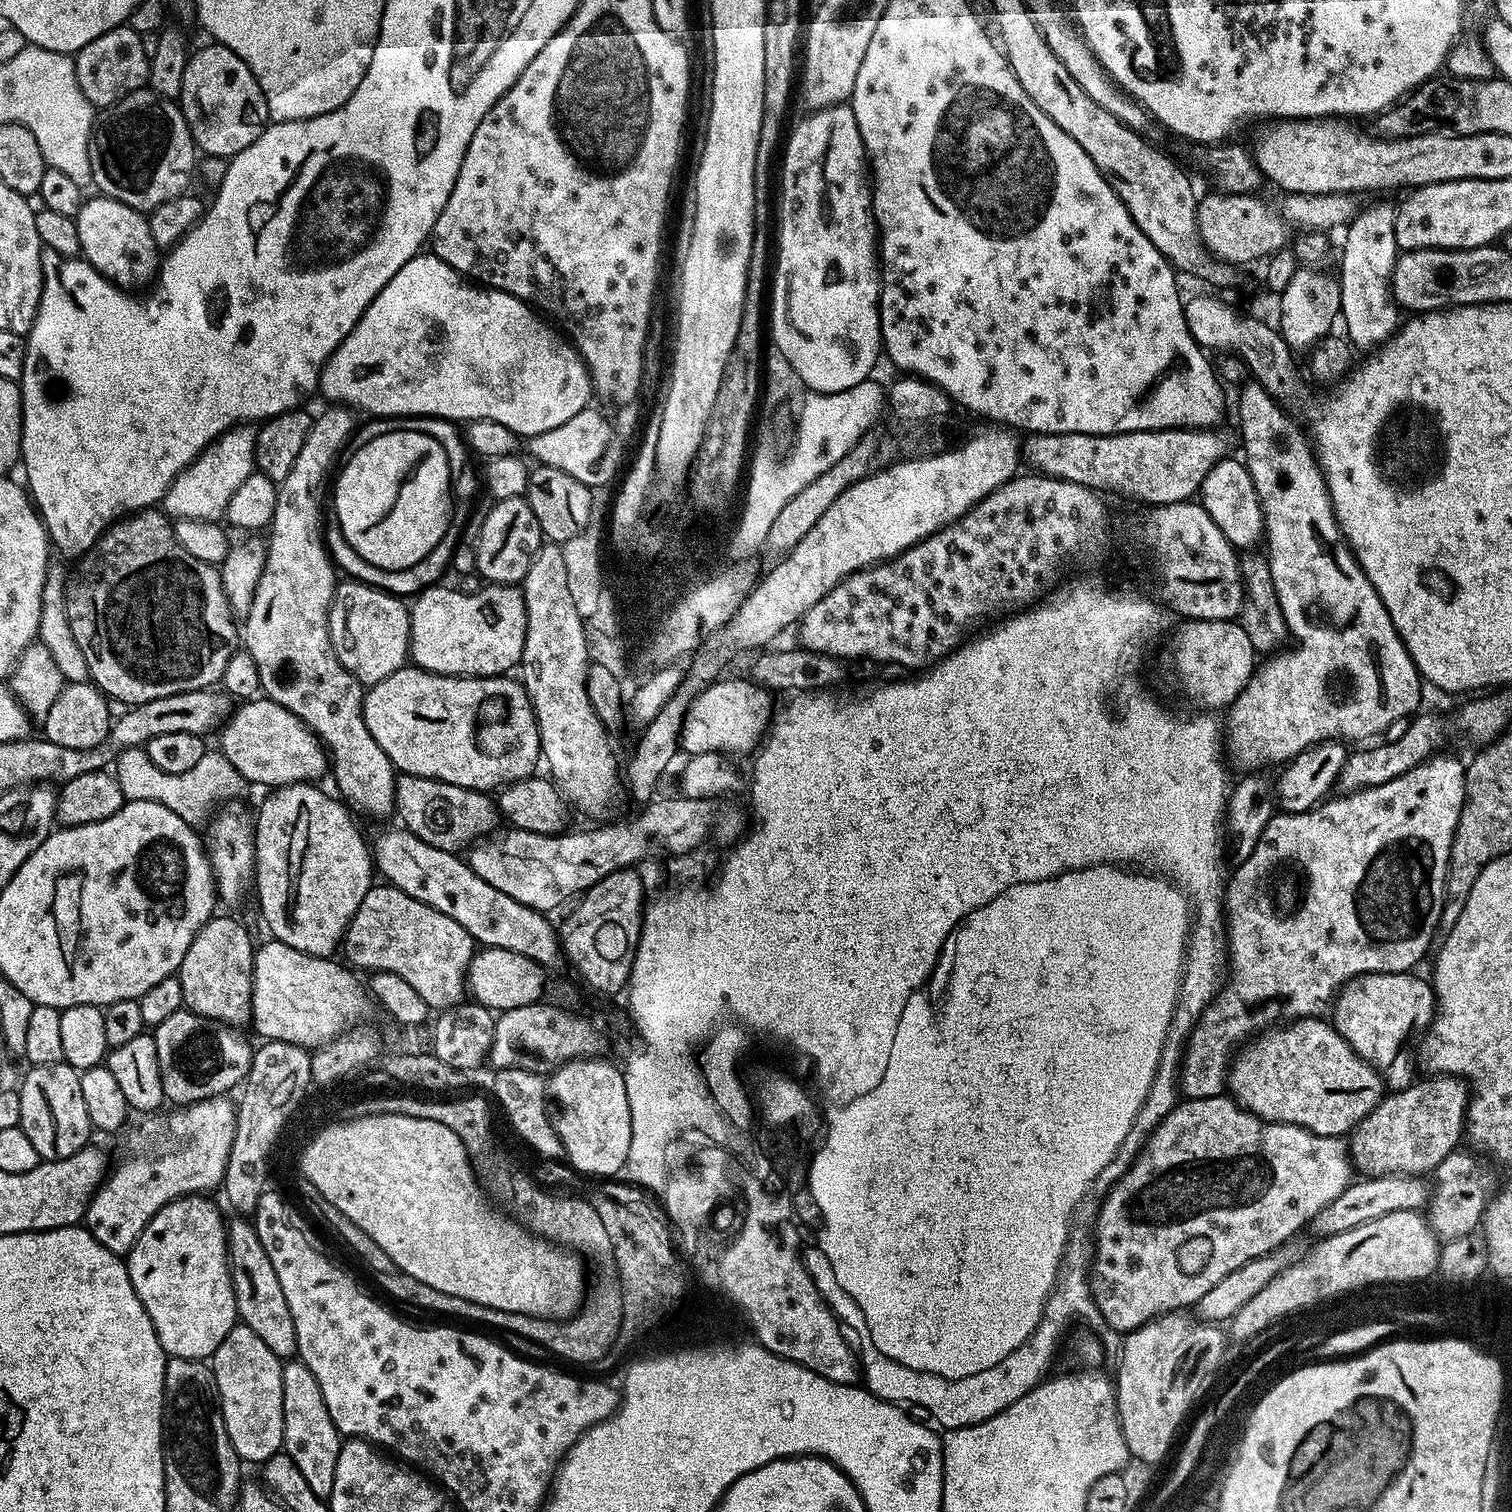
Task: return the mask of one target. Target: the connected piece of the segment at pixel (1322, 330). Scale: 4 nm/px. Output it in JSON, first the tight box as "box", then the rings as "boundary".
{"box":[1278,267,1340,350],"boundary":[[[1297,267],[1284,292],[1279,293],[1280,324],[1278,331],[1280,337],[1287,342],[1293,350],[1306,348],[1312,350],[1317,347],[1324,337],[1333,331],[1332,323],[1337,323],[1340,316],[1340,282],[1328,270],[1319,268]]]}

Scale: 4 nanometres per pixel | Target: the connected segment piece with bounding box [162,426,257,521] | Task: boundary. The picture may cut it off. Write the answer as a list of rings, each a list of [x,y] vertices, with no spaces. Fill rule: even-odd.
[[[237,426],[224,432],[203,452],[193,464],[186,466],[174,478],[164,496],[162,508],[169,517],[182,520],[219,521],[227,513],[234,490],[250,478],[256,466],[256,433],[252,426]]]

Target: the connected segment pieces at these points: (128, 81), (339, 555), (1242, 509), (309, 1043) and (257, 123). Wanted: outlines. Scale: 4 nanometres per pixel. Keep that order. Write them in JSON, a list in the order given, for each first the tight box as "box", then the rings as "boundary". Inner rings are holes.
[{"box":[75,26,149,110],"boundary":[[[127,26],[106,30],[102,38],[86,42],[86,46],[75,53],[78,86],[82,86],[82,94],[86,94],[93,106],[100,110],[106,109],[147,85],[148,57],[149,54],[142,50],[141,33]]]},{"box":[327,498,468,598],"boundary":[[[464,498],[455,501],[452,520],[448,524],[448,529],[442,538],[442,542],[438,542],[438,546],[434,546],[434,550],[430,550],[430,554],[426,554],[426,558],[422,558],[422,562],[418,562],[406,570],[387,572],[378,566],[370,566],[370,562],[363,560],[358,554],[358,550],[354,550],[350,546],[350,542],[340,544],[340,540],[332,540],[327,543],[328,551],[334,561],[335,567],[343,575],[344,572],[348,575],[345,577],[351,578],[353,581],[361,584],[370,584],[374,588],[383,588],[384,591],[391,592],[393,596],[399,596],[401,598],[415,597],[417,594],[423,592],[425,588],[433,587],[453,563],[452,551],[456,548],[456,539],[459,538],[460,531],[463,530],[464,523],[468,520],[468,504],[466,501],[467,499]]]},{"box":[1198,458,1265,550],"boundary":[[[1225,458],[1219,460],[1206,474],[1198,493],[1199,503],[1204,505],[1206,514],[1214,518],[1218,530],[1226,534],[1226,538],[1237,550],[1252,550],[1261,543],[1265,535],[1264,511],[1258,498],[1258,490],[1254,486],[1254,478],[1248,473],[1248,465],[1243,459],[1232,460]]]},{"box":[250,938,370,1050],"boundary":[[[271,938],[265,939],[264,945],[259,945],[256,948],[256,957],[254,958],[254,970],[252,971],[252,1018],[250,1021],[251,1027],[256,1027],[256,1032],[265,1041],[277,1040],[278,1042],[290,1042],[296,1044],[299,1048],[306,1048],[309,1050],[315,1050],[320,1047],[321,1044],[330,1042],[333,1038],[340,1035],[341,1032],[348,1031],[357,1023],[356,1020],[364,1011],[367,1010],[368,1004],[370,1005],[369,997],[366,995],[366,988],[360,985],[360,980],[355,971],[351,967],[345,966],[339,959],[329,958],[326,956],[311,956],[310,954],[302,954],[302,950],[294,950],[294,946],[286,946],[286,942],[281,940],[273,940]]]},{"box":[178,42,270,158],"boundary":[[[208,42],[205,48],[200,48],[197,52],[195,49],[189,55],[186,74],[182,74],[178,103],[184,112],[188,129],[192,132],[192,140],[205,157],[231,158],[238,155],[246,150],[246,146],[254,143],[270,123],[270,109],[266,106],[262,86],[258,86],[250,66],[246,66],[246,62],[242,62],[242,58],[238,58],[238,54],[234,54],[234,50],[230,50],[225,44]]]}]

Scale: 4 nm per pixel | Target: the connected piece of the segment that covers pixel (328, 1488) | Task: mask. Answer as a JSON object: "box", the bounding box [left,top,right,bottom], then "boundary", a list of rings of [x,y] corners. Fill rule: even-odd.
{"box":[282,1358,342,1501],"boundary":[[[299,1358],[289,1359],[282,1370],[282,1414],[283,1452],[292,1459],[294,1466],[298,1466],[298,1470],[302,1470],[306,1486],[310,1486],[310,1490],[314,1490],[320,1500],[327,1501],[334,1490],[334,1470],[338,1466],[342,1437],[334,1426],[334,1418],[330,1418],[326,1398],[322,1398],[322,1386],[318,1386],[318,1378],[310,1374],[308,1367]]]}

